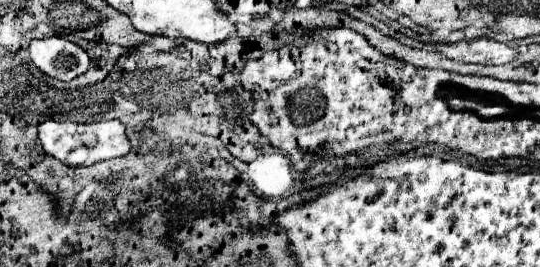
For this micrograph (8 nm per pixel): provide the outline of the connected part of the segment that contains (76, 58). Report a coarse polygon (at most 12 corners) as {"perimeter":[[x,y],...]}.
{"perimeter":[[64,37],[30,41],[32,63],[48,77],[86,73],[88,53]]}

